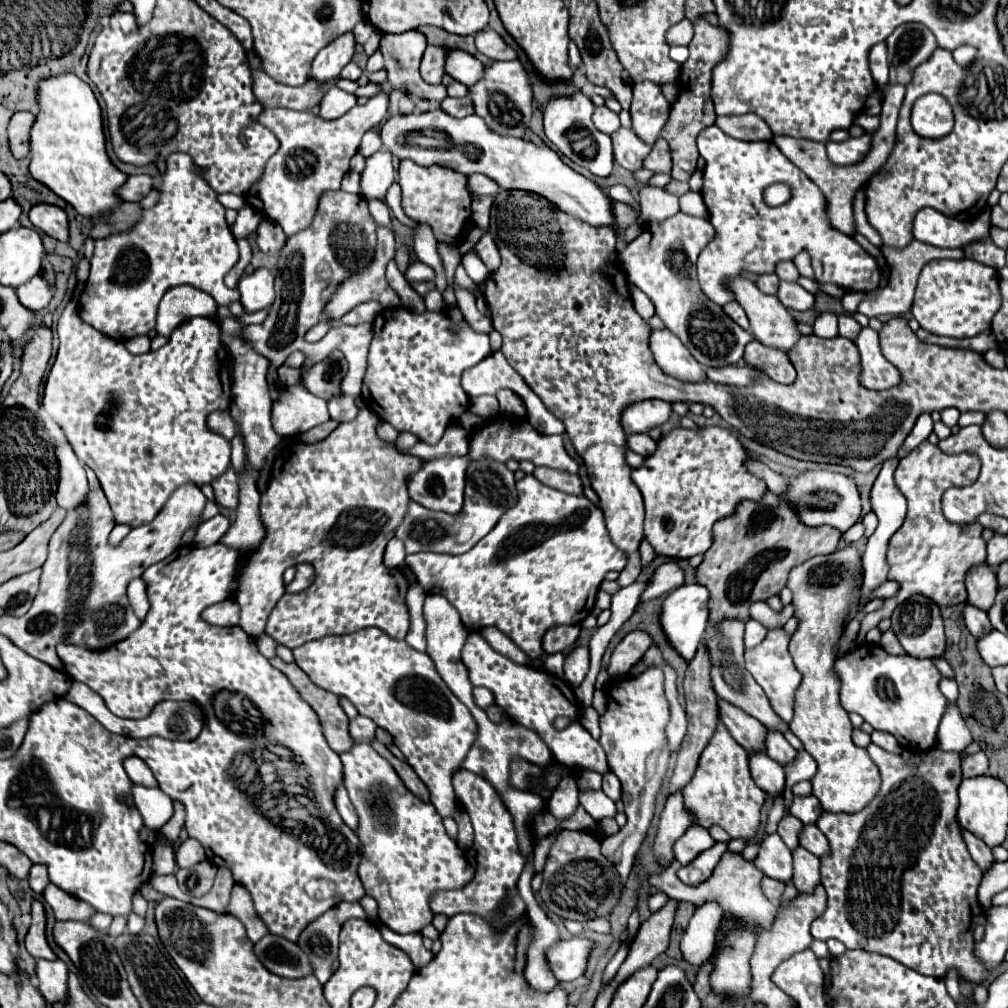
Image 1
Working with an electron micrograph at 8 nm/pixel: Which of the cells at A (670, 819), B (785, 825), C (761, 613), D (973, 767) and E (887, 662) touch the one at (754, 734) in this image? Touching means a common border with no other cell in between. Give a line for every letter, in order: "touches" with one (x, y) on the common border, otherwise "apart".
A: apart
B: apart
C: apart
D: apart
E: apart

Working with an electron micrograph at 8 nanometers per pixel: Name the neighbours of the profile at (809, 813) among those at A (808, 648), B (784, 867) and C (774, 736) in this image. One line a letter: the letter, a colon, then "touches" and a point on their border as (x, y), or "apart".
A: touches (819, 802)
B: apart
C: apart

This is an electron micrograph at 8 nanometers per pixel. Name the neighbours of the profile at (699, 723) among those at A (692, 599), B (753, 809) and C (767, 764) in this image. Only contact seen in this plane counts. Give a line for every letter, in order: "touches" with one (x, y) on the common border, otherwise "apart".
A: touches (694, 656)
B: touches (699, 756)
C: apart

